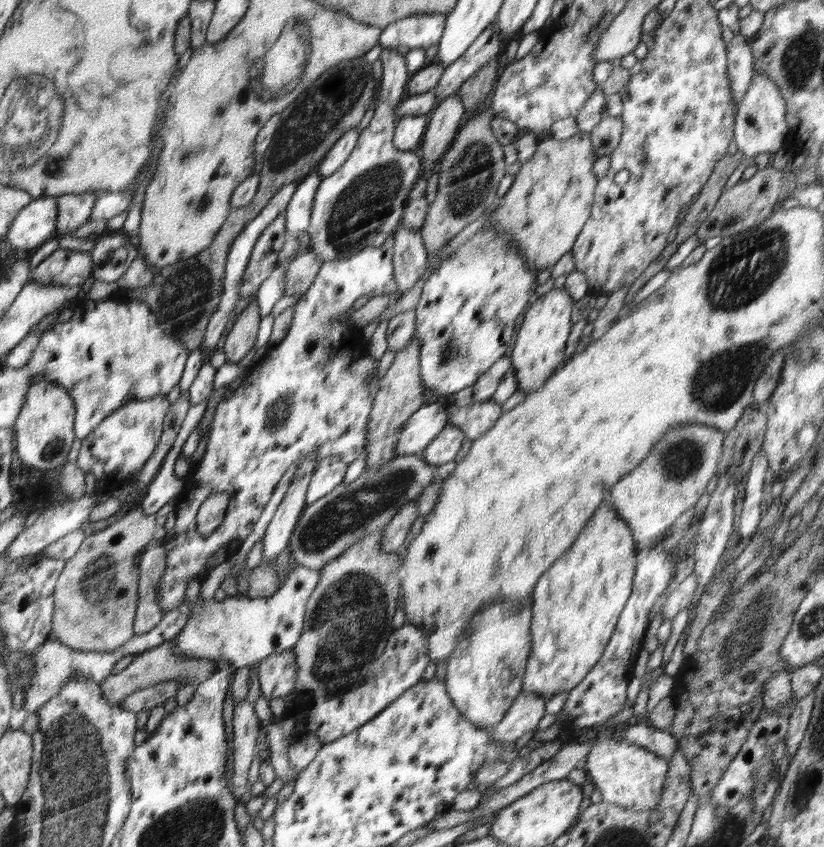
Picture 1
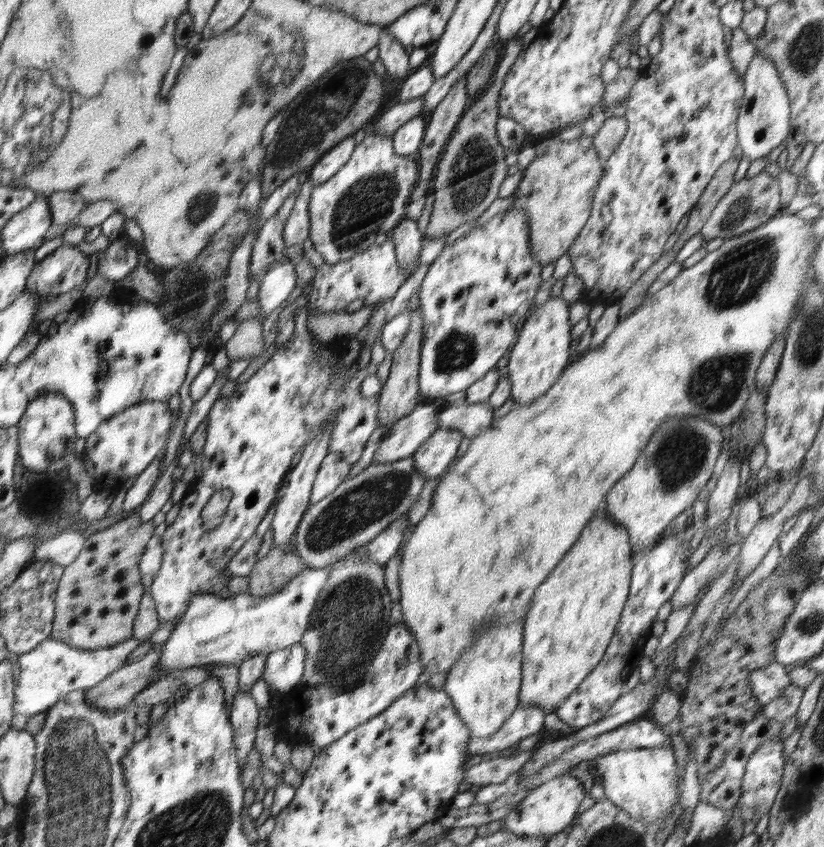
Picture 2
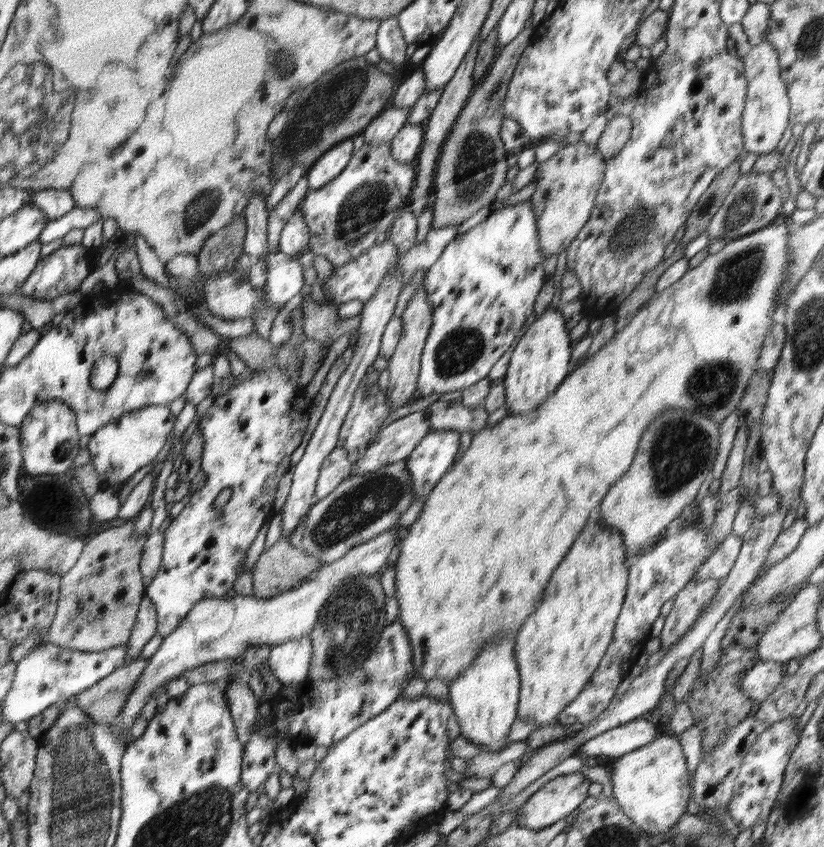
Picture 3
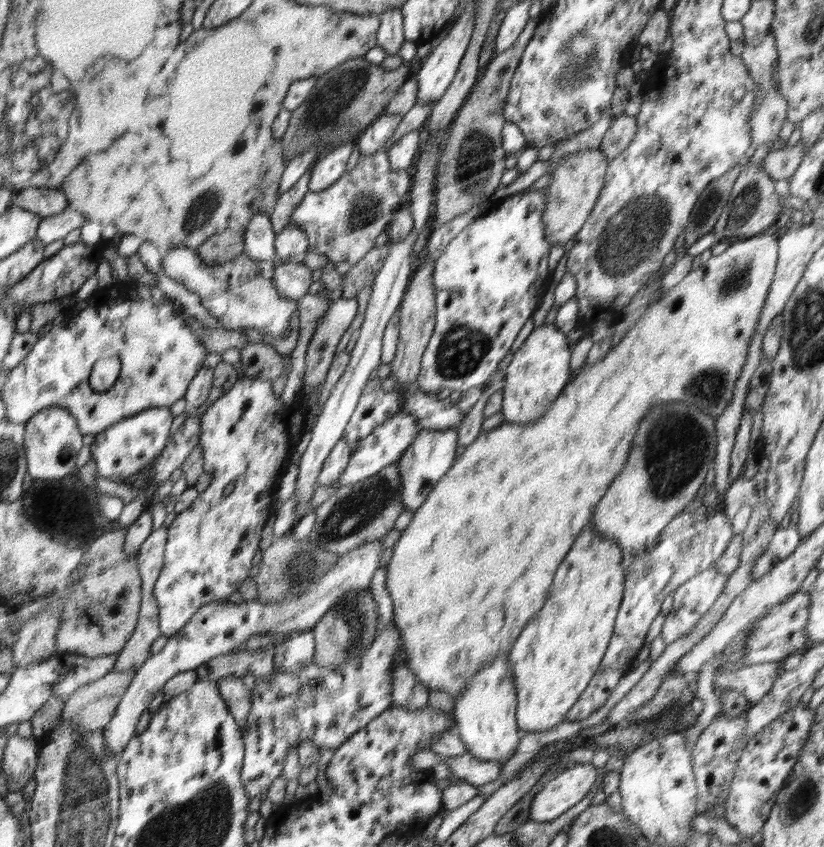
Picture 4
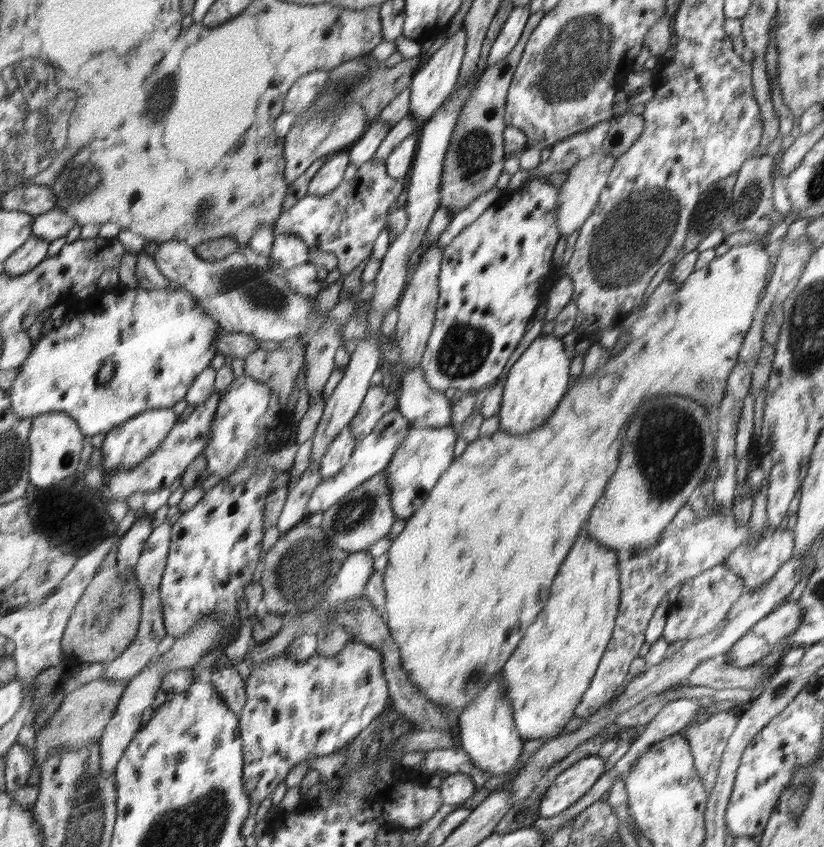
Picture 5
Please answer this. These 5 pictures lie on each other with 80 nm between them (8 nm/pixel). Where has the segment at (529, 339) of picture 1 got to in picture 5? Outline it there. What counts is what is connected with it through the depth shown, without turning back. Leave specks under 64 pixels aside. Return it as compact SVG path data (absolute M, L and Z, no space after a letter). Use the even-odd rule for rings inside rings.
M540 334L514 362L505 380L501 407L498 411L500 429L513 435L521 435L544 424L555 411L571 385L571 357L564 348L561 337L555 334Z

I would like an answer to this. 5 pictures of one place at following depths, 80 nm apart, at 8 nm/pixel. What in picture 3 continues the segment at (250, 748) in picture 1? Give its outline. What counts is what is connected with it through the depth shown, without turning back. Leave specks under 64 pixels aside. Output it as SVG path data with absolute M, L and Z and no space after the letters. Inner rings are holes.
M234 680L230 682L227 690L228 704L231 704L232 717L235 718L235 728L238 730L239 741L243 742L244 748L254 734L254 722L256 722L256 696L244 681Z

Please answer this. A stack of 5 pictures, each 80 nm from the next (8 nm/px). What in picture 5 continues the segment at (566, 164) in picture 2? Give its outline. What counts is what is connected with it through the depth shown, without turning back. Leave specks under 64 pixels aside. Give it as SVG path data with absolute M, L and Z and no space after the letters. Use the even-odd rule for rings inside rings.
M598 150L588 158L579 160L567 170L568 178L563 186L560 186L560 192L556 199L556 229L558 229L560 237L568 237L574 231L578 231L584 225L584 221L590 217L600 198L600 193L604 190L615 160L616 157Z

